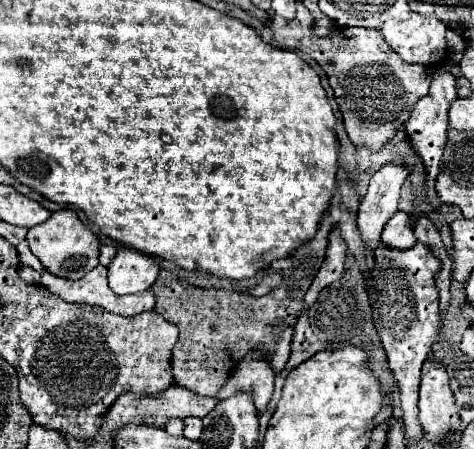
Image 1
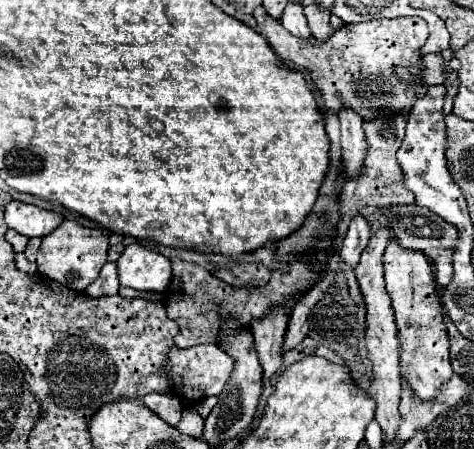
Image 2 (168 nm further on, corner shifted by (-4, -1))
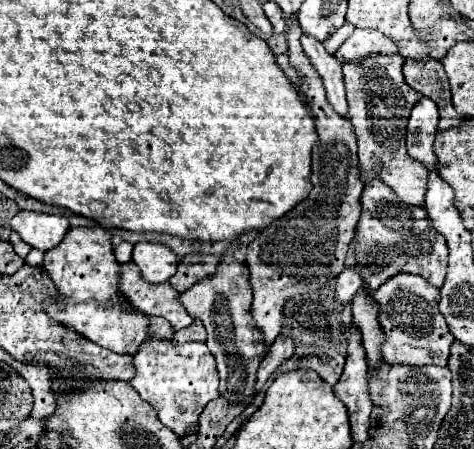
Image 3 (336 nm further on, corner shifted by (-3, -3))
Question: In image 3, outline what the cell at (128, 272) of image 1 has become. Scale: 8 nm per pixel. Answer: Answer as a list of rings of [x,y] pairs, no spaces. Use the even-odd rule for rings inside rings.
[[[140,242],[134,246],[132,262],[138,264],[144,280],[158,284],[170,280],[178,266],[178,256],[164,244]]]

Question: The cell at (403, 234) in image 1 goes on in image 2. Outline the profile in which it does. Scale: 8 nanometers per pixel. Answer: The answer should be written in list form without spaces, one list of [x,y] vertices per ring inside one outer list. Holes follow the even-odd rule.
[[[391,238],[383,256],[385,264],[385,284],[393,300],[395,322],[399,328],[399,352],[401,352],[401,372],[411,384],[415,394],[423,402],[433,402],[435,394],[453,376],[449,362],[449,338],[445,336],[443,308],[435,292],[435,282],[425,254],[421,250],[403,248],[397,238]]]

